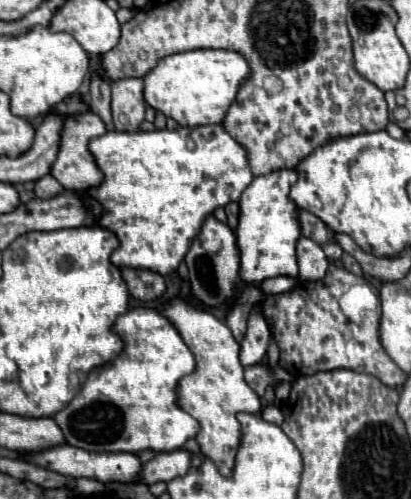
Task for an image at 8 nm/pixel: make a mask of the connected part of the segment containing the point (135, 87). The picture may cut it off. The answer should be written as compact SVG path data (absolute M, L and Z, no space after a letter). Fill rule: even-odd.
M125 78L111 82L111 110L115 130L119 132L135 132L145 118L145 102L143 102L143 80L141 78Z

